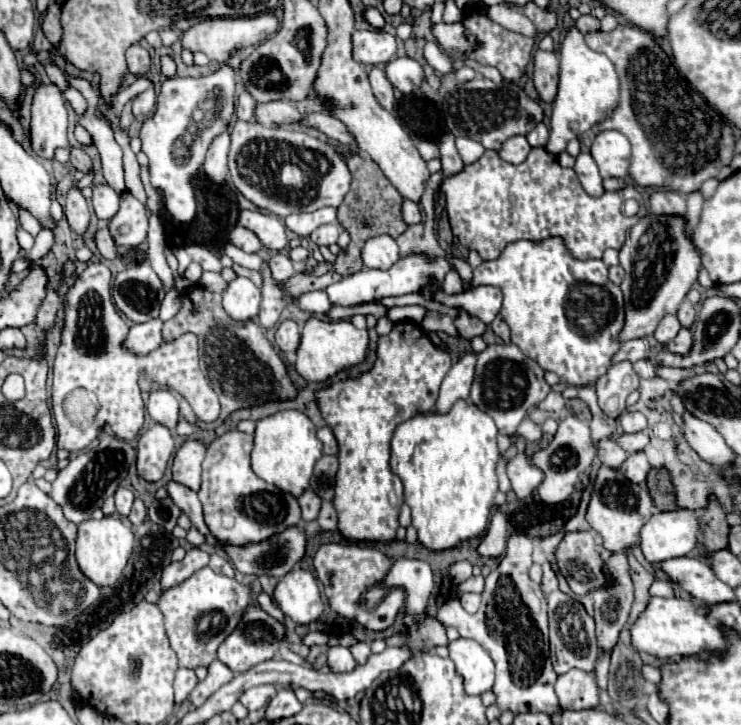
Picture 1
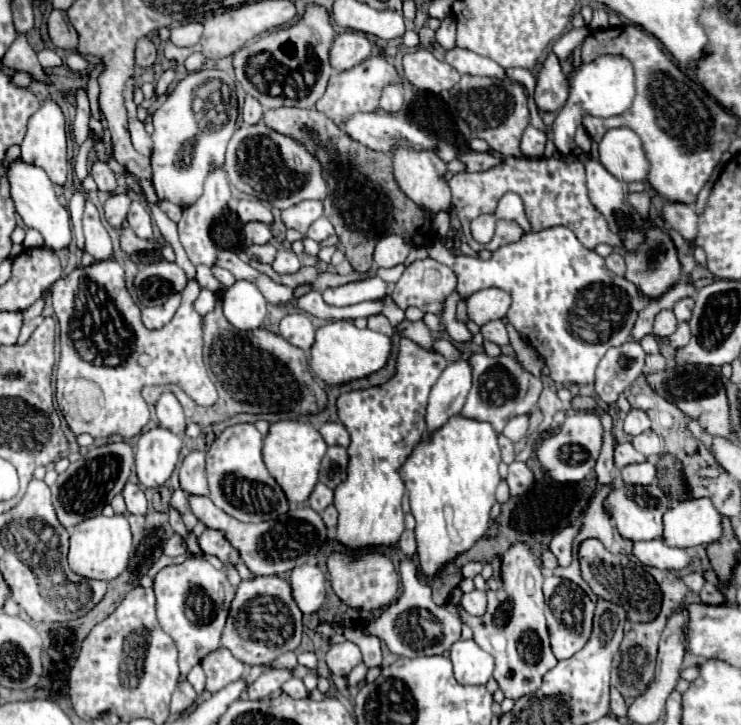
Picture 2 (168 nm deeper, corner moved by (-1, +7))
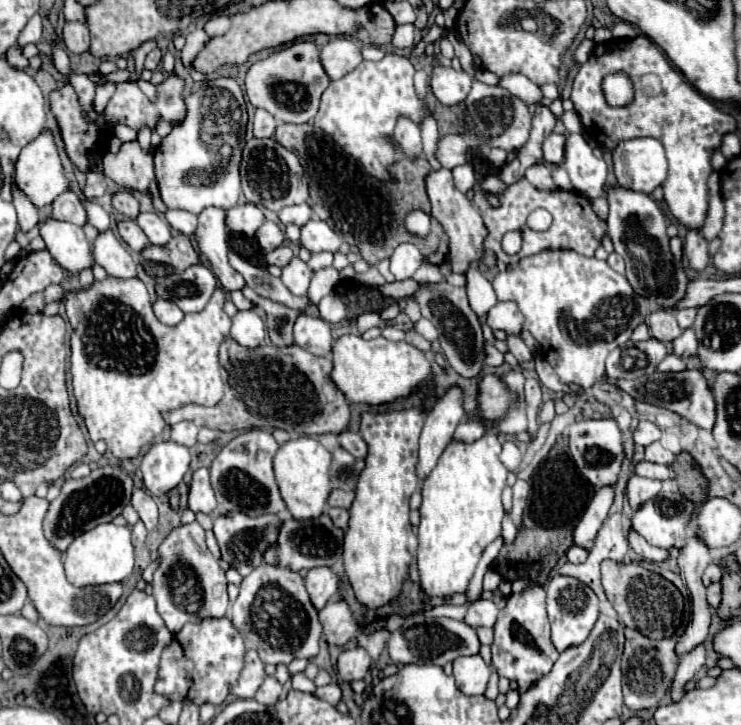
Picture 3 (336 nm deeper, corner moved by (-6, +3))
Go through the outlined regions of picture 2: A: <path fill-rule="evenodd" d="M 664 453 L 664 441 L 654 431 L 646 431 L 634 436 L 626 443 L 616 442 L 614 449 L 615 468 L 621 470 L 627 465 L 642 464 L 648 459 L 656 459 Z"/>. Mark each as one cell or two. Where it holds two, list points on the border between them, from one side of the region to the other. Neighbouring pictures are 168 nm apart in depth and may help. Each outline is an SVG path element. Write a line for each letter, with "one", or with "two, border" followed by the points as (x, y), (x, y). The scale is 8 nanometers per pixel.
A: two, border (629, 439), (631, 444), (647, 459)

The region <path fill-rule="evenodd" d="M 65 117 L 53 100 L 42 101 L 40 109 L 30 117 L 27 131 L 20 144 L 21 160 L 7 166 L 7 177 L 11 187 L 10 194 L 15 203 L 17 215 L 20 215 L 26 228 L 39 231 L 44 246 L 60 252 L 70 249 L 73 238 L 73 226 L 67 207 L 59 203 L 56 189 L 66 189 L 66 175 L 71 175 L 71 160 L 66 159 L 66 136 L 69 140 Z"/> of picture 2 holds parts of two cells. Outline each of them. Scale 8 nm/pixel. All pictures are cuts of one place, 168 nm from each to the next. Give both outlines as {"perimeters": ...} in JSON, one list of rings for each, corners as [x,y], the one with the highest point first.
{"perimeters":[[[[46,99],[42,101],[40,109],[30,117],[24,140],[19,146],[21,161],[43,169],[53,185],[63,190],[66,189],[64,183],[66,183],[68,170],[71,175],[71,160],[68,165],[68,159],[66,159],[66,136],[69,140],[69,134],[64,119],[60,107],[54,100]]],[[[19,160],[7,166],[7,177],[16,213],[22,218],[25,227],[39,231],[46,248],[57,253],[62,250],[68,251],[71,241],[74,240],[70,212],[59,203],[59,196],[55,193],[57,188],[44,170]]]]}

